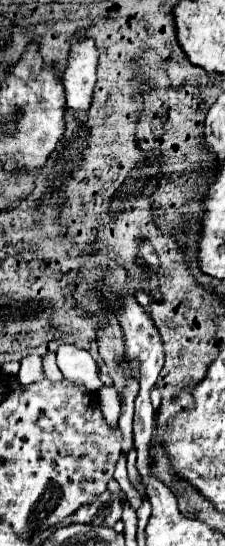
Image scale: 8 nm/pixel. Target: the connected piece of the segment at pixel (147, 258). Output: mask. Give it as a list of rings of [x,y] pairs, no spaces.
[[[142,242],[138,250],[140,250],[140,252],[138,252],[140,262],[144,262],[144,264],[148,264],[152,270],[156,270],[156,268],[158,268],[158,256],[156,256],[154,250],[150,248],[150,244],[148,244],[148,242]]]

